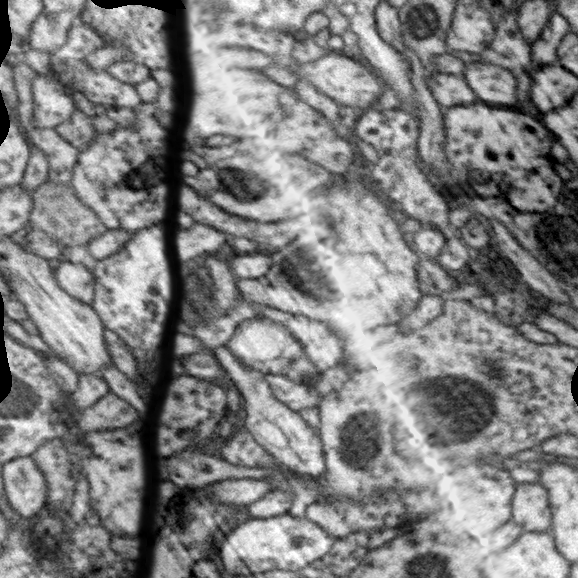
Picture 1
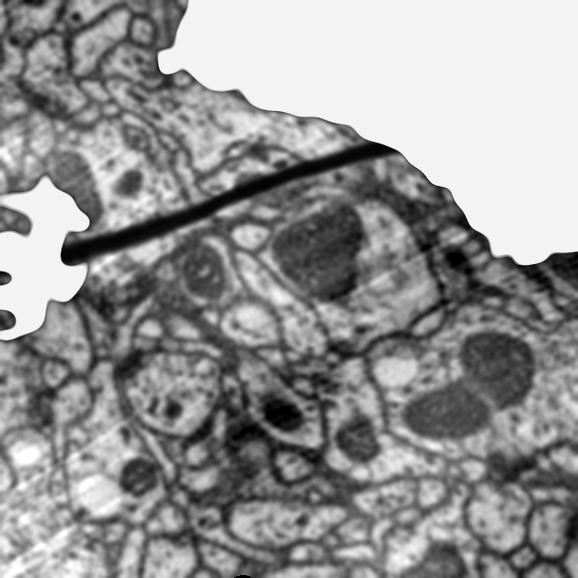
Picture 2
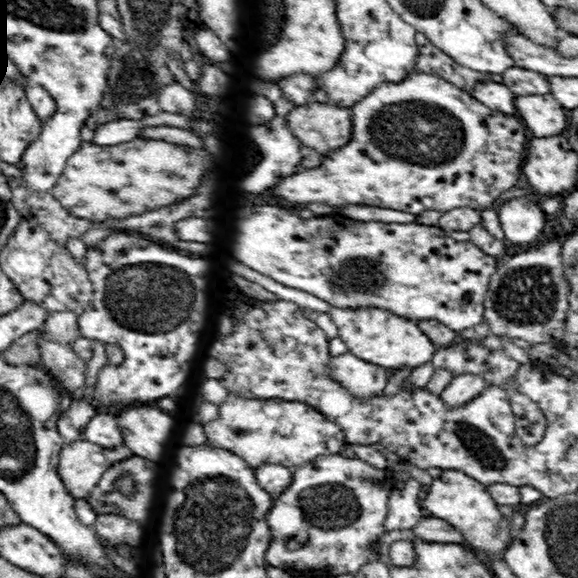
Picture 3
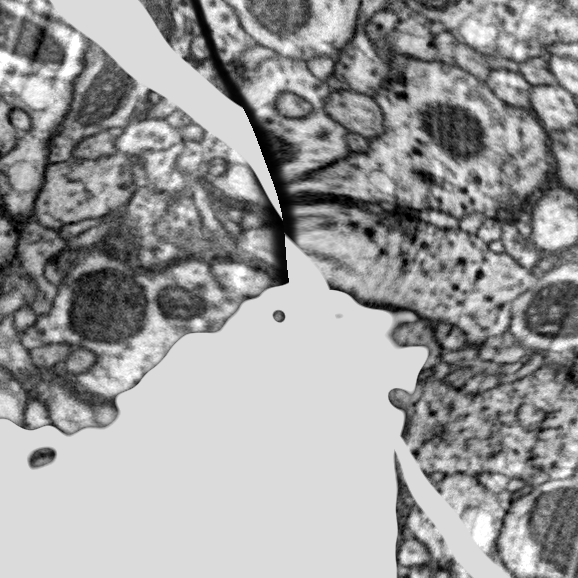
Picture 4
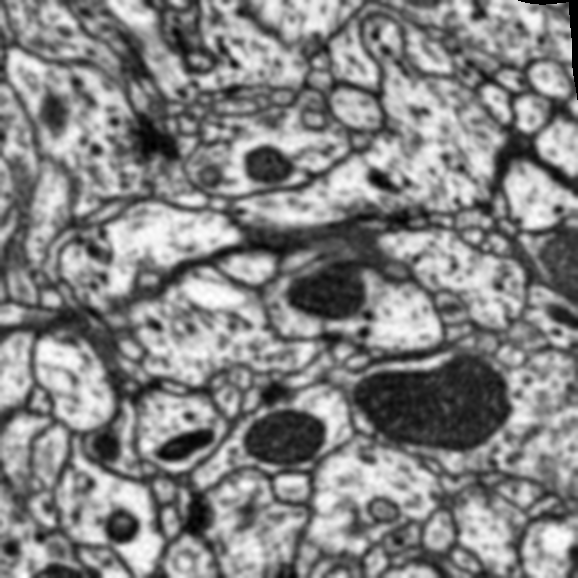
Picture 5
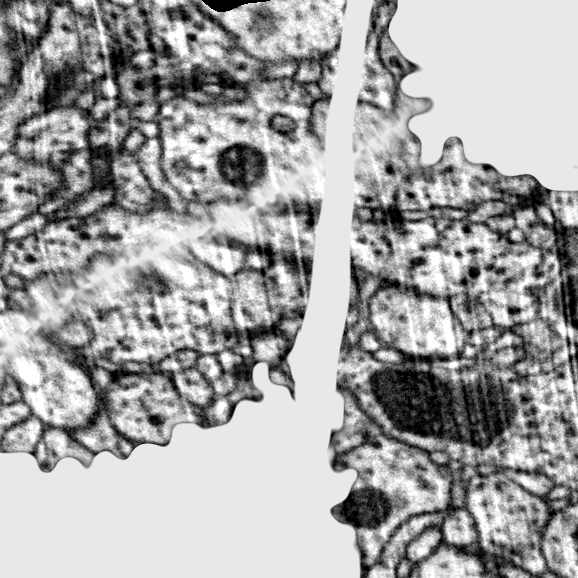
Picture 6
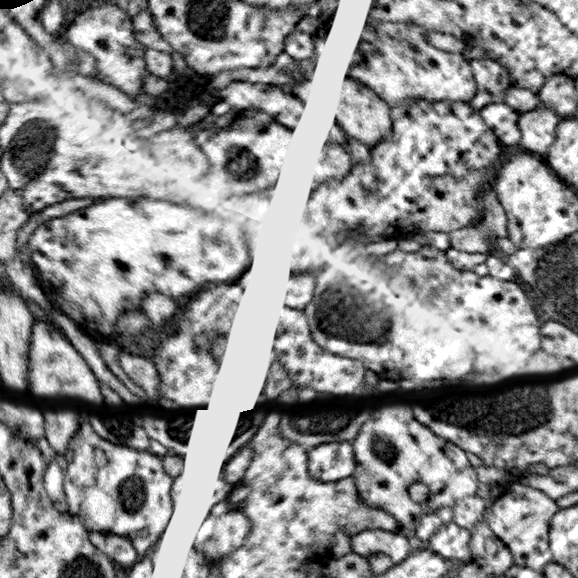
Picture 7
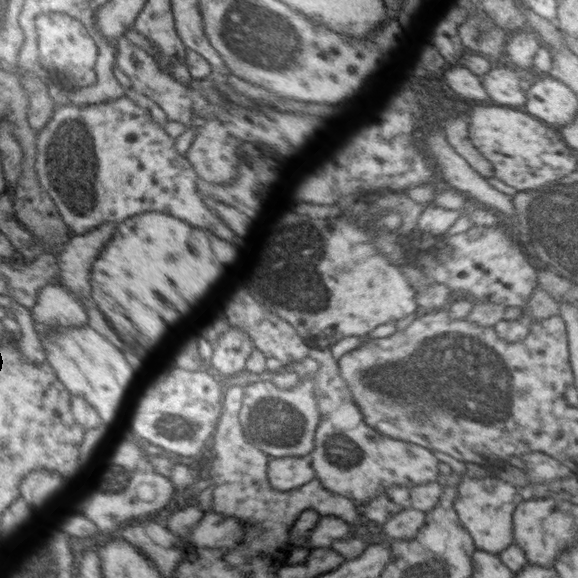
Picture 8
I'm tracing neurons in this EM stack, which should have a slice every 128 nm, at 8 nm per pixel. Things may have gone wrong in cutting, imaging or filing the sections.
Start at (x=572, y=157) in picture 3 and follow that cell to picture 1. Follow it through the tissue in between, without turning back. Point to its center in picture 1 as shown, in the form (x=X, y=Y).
(x=552, y=86)

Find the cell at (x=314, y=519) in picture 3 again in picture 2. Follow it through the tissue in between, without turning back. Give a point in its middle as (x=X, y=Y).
(x=361, y=452)

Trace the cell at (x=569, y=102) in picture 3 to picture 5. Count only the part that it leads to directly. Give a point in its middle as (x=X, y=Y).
(x=548, y=77)

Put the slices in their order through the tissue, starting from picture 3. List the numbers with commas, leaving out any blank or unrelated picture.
3, 4, 6, 5, 7, 8, 2, 1

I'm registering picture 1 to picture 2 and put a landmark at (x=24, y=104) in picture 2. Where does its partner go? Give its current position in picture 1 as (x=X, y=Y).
(x=56, y=85)

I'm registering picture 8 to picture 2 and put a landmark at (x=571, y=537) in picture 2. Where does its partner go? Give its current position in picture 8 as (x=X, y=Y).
(x=560, y=529)

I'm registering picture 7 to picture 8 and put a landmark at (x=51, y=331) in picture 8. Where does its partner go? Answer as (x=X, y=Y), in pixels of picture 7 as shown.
(x=5, y=331)

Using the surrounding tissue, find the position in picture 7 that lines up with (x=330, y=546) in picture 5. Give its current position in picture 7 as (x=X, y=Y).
(x=369, y=528)

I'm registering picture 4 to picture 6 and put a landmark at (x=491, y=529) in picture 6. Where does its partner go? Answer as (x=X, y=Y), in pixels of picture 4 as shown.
(x=434, y=547)

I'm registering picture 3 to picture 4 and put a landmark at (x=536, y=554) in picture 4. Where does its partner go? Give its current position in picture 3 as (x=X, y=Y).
(x=550, y=571)

